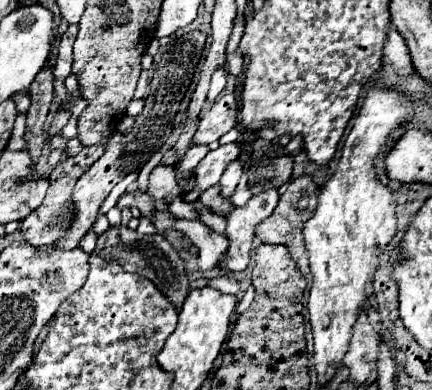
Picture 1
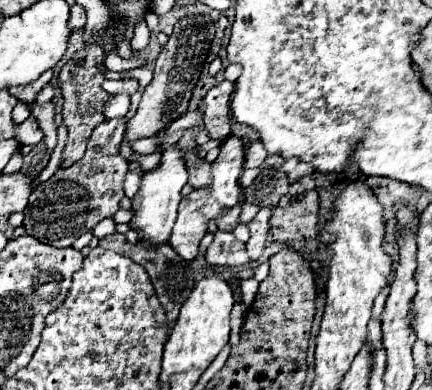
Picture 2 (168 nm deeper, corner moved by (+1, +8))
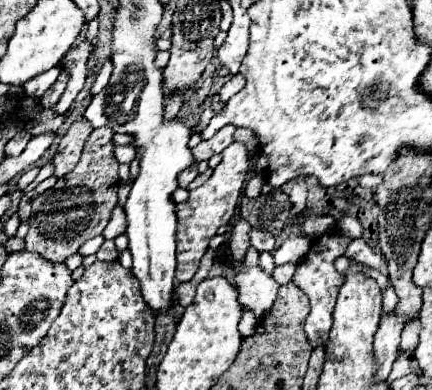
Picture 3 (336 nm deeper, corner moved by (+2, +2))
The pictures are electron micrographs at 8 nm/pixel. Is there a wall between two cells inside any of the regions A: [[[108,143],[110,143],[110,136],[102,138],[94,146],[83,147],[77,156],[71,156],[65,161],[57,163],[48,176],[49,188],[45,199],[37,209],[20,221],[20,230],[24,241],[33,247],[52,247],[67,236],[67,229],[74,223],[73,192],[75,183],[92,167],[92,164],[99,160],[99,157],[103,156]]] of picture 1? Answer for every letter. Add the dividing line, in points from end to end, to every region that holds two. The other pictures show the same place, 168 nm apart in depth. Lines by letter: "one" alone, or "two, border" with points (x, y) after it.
A: one

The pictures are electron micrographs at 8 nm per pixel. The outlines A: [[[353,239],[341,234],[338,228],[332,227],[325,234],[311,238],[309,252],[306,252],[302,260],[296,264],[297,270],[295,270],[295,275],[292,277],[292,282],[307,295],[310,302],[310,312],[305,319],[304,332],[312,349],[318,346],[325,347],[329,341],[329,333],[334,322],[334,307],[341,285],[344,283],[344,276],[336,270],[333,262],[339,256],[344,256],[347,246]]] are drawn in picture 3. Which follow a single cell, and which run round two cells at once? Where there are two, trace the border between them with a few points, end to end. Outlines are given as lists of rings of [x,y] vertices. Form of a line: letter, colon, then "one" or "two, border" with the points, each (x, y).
A: one

